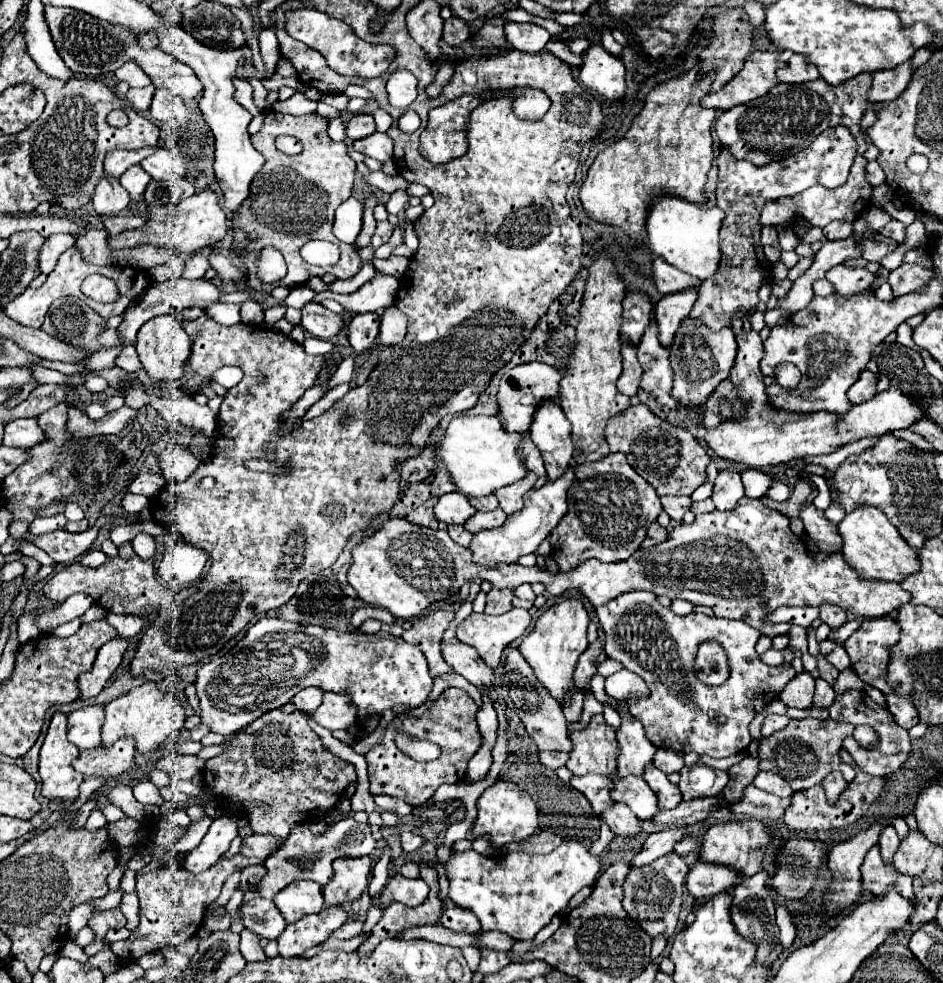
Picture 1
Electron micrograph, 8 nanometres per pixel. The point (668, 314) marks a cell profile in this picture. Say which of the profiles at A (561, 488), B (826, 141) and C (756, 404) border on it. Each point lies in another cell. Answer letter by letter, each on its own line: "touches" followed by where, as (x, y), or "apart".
A: apart
B: touches (694, 302)
C: apart

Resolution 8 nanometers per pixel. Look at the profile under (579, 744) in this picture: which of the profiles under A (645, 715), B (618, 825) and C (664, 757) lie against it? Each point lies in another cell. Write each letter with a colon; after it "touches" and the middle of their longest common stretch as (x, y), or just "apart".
A: apart
B: apart
C: apart

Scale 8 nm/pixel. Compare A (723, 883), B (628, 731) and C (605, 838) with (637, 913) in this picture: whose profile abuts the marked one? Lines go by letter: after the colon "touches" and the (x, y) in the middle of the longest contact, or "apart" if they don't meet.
A: touches (686, 877)
B: apart
C: apart

